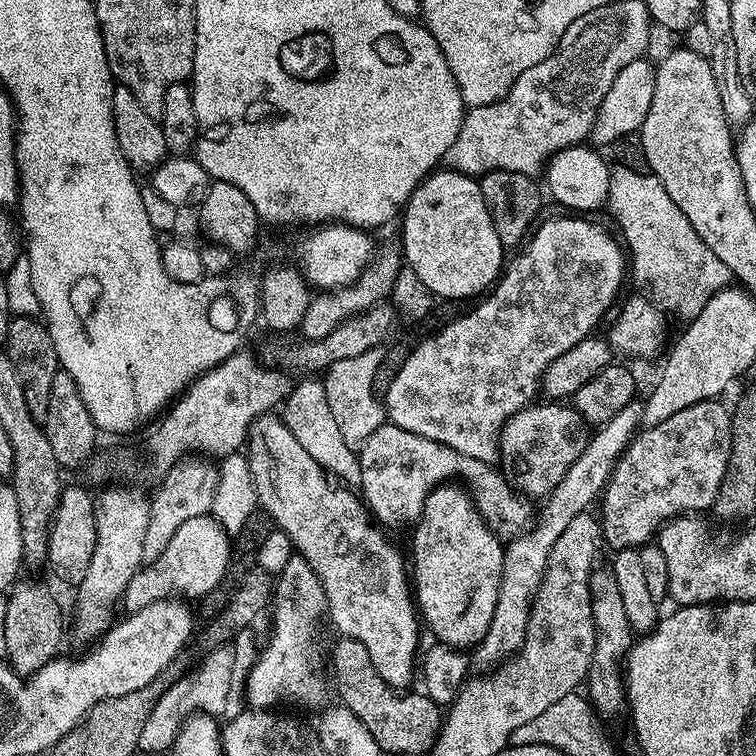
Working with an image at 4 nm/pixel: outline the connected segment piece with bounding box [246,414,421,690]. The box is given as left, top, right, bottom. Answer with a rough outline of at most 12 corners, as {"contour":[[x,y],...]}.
{"contour":[[279,415],[248,427],[257,505],[337,633],[407,689],[410,576],[363,499]]}

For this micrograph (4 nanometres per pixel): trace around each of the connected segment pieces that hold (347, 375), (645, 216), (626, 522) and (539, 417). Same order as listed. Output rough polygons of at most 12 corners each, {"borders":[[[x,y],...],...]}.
{"borders":[[[383,347],[334,362],[326,402],[346,446],[386,423],[376,375]],[[611,169],[631,279],[687,322],[732,271],[651,171]],[[703,400],[644,428],[602,493],[602,540],[639,549],[711,509],[732,412]],[[533,403],[498,441],[512,487],[548,497],[590,441],[575,408]]]}

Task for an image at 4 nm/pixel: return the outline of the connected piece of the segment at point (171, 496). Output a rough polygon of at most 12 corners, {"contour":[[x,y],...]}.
{"contour":[[189,454],[163,473],[148,505],[142,554],[212,511],[217,465]]}

